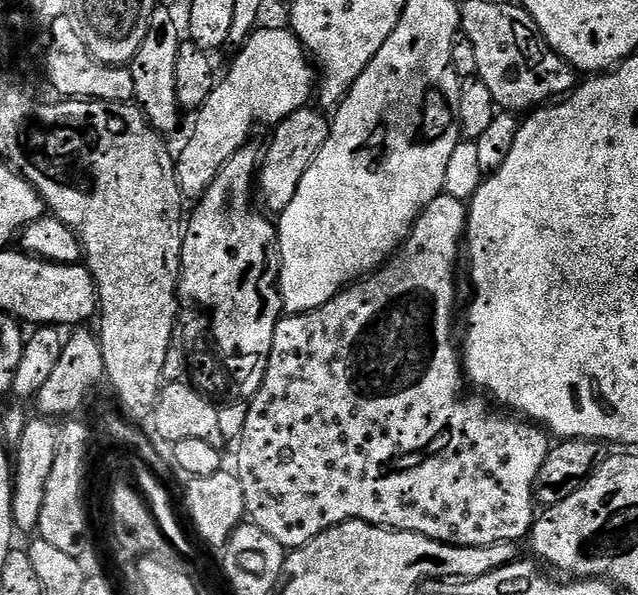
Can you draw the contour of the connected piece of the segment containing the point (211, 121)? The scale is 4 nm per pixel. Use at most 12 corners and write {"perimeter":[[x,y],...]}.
{"perimeter":[[259,26],[197,109],[177,153],[183,197],[203,196],[257,124],[315,95],[289,27]]}

